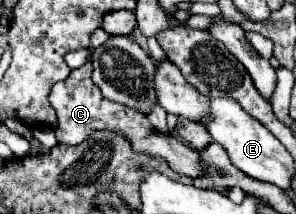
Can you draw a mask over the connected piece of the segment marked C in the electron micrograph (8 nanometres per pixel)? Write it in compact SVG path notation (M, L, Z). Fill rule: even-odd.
M90 61L78 69L72 69L68 79L53 85L50 92L50 104L56 109L56 117L58 117L58 123L54 127L58 143L80 145L94 131L112 131L116 135L124 135L136 153L146 153L150 157L162 157L168 163L168 167L180 175L188 175L192 179L200 175L200 165L198 165L200 155L196 149L184 145L174 133L162 133L154 129L148 117L140 113L138 109L132 109L124 103L116 103L116 101L102 97L98 85L94 85L92 81Z

